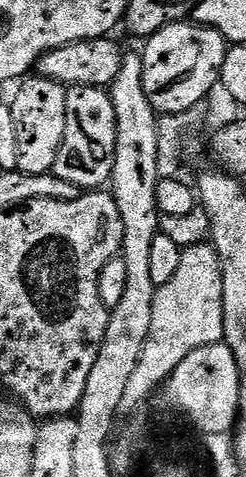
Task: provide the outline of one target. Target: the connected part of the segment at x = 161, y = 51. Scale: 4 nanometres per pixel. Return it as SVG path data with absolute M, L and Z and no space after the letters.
M192 20L172 22L162 28L162 32L154 32L143 46L142 88L146 88L146 100L150 100L160 116L180 114L199 107L203 98L212 89L217 89L222 64L230 49L229 43L217 30Z

